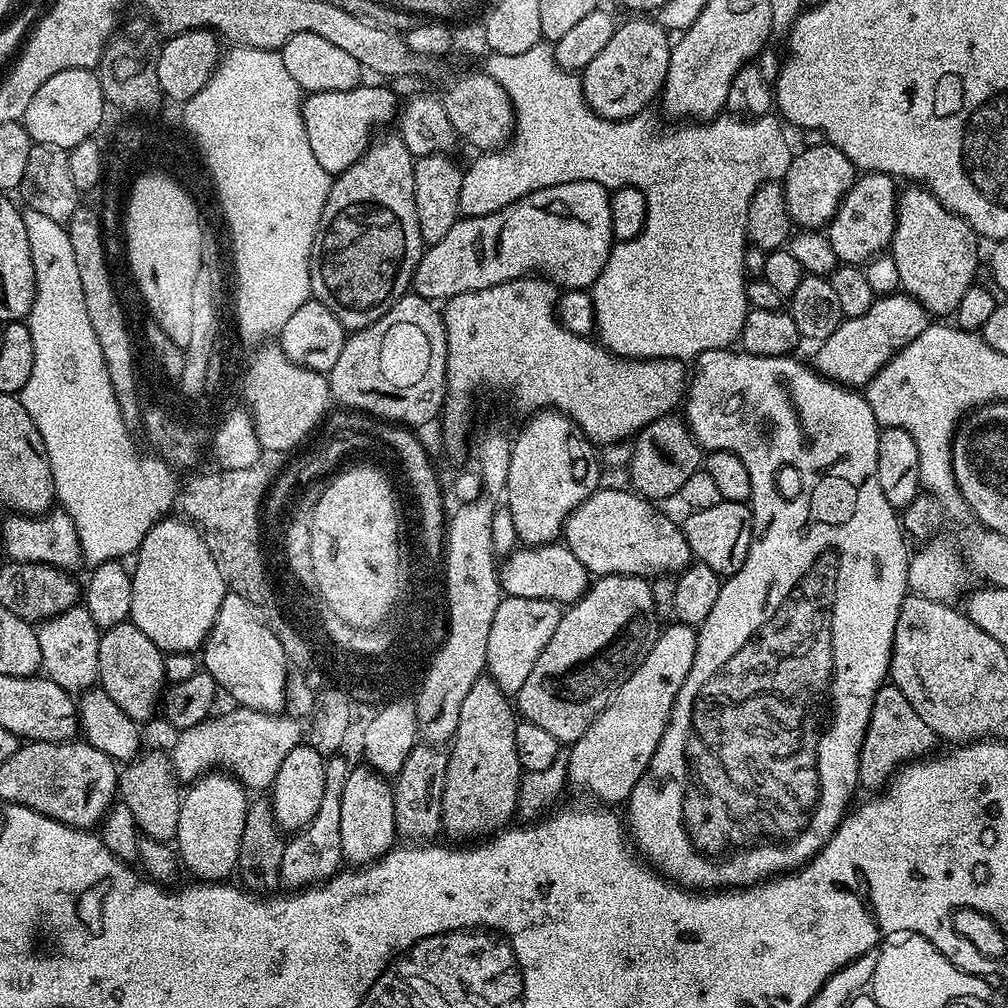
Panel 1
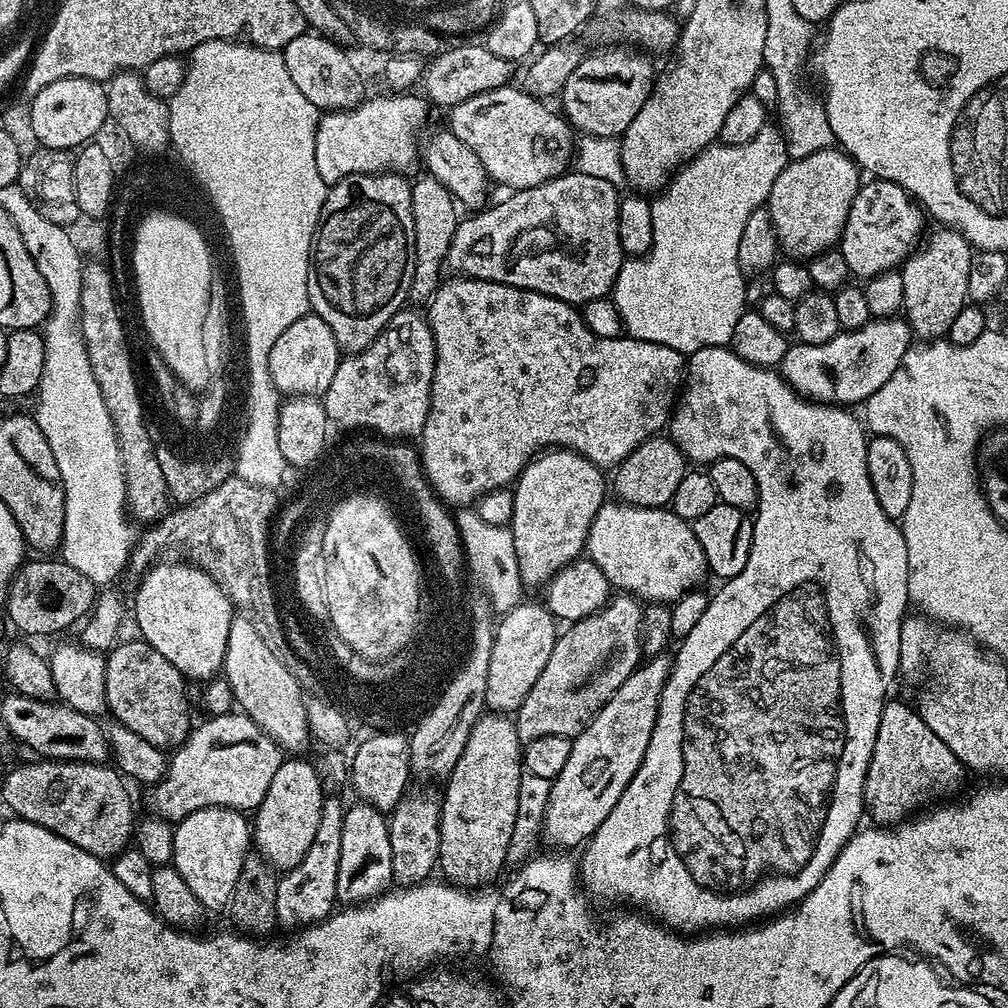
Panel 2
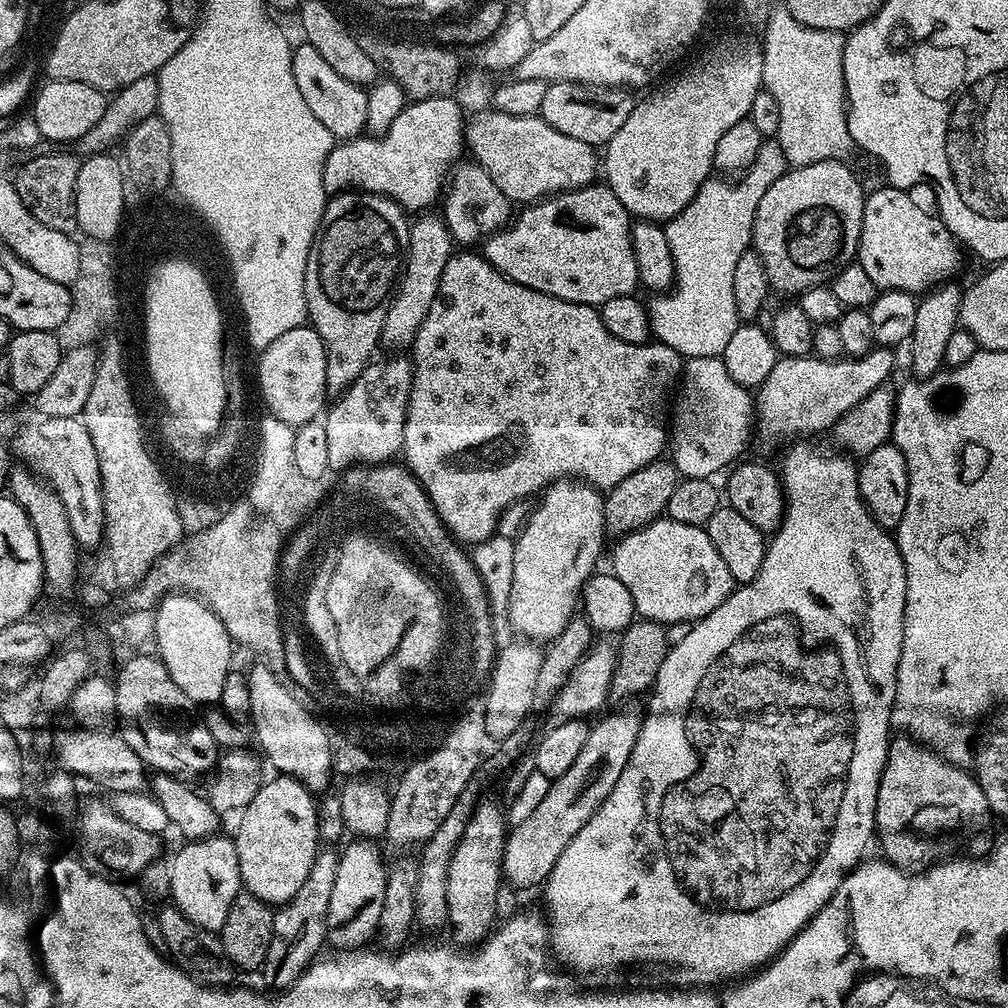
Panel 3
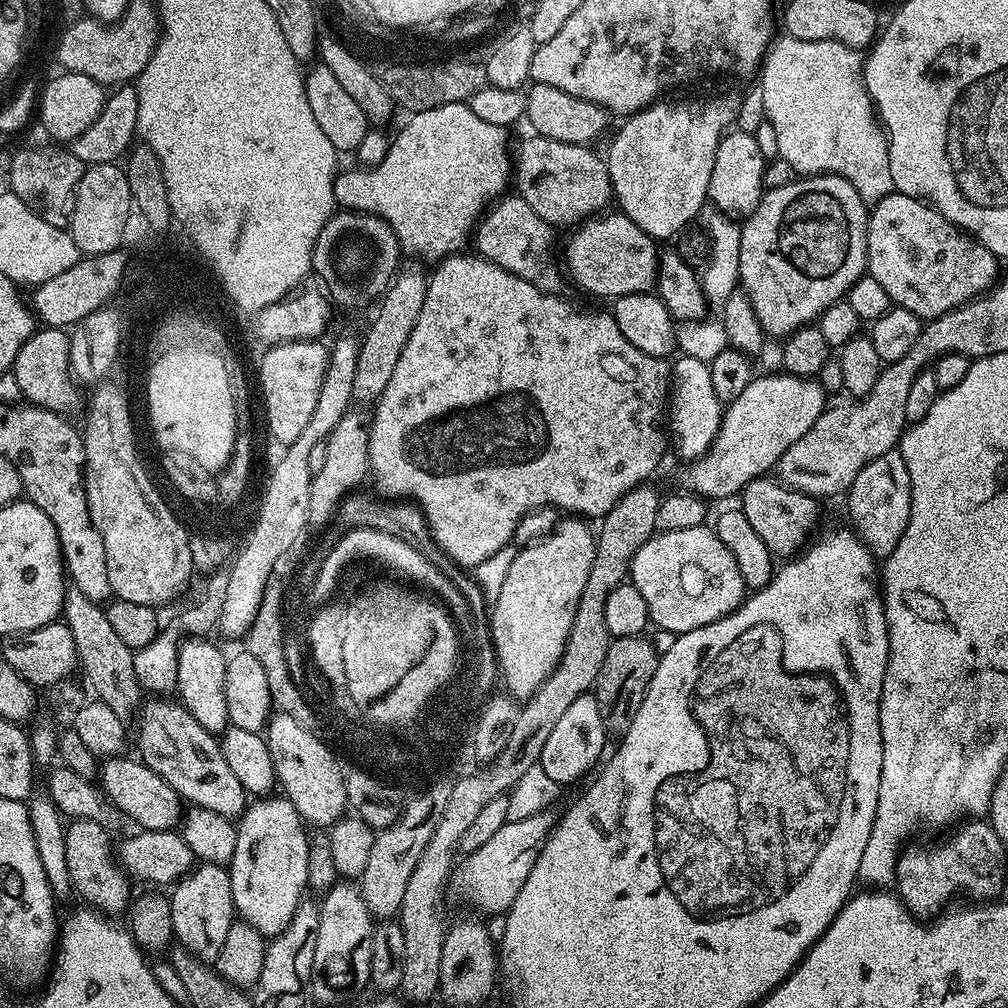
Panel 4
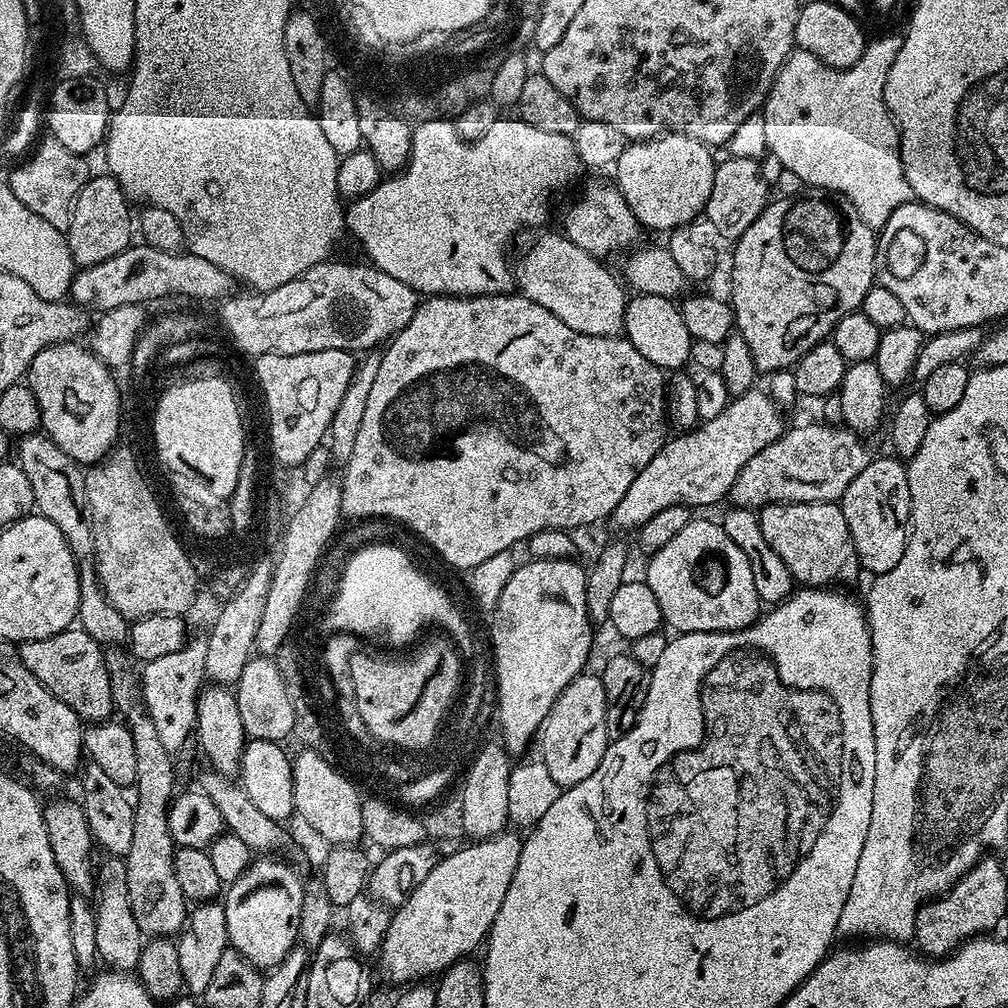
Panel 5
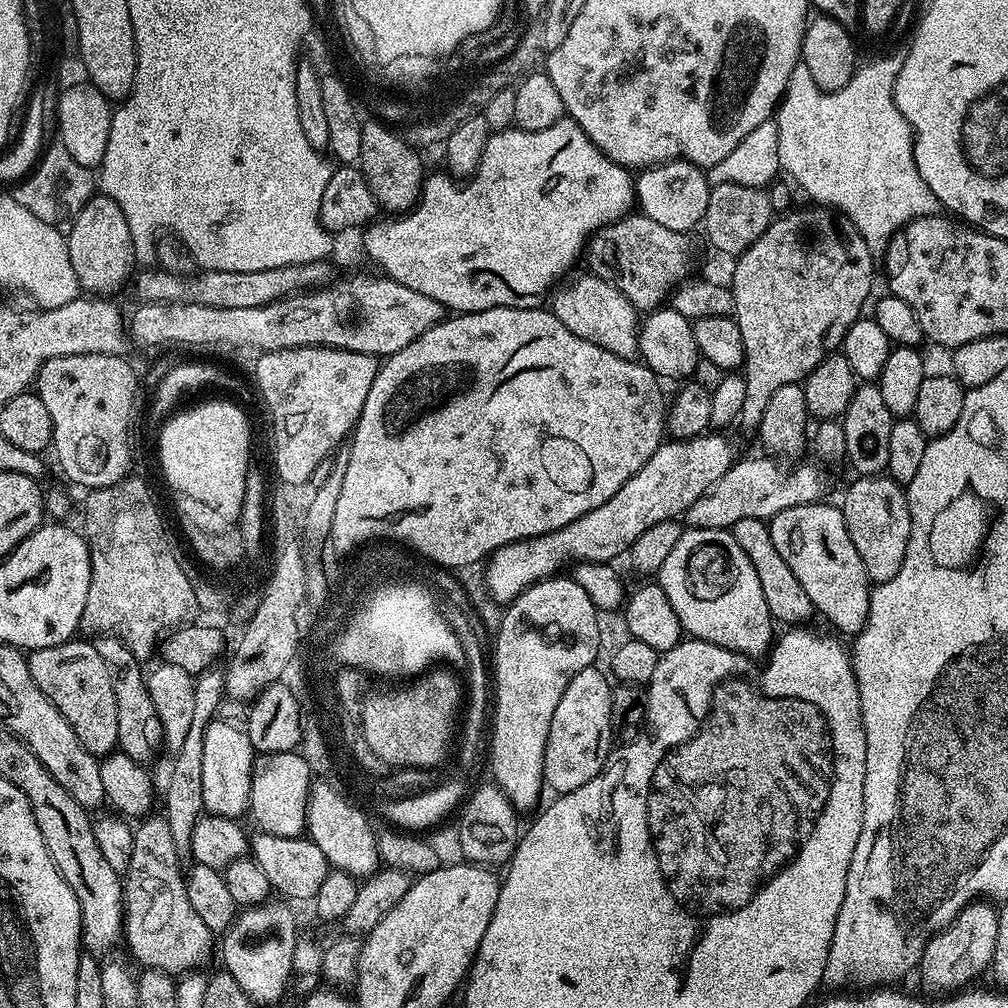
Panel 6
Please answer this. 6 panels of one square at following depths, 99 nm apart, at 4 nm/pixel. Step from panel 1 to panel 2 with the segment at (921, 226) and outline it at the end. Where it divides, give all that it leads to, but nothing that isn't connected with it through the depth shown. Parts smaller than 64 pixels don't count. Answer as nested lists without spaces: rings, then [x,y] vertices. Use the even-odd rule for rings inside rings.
[[[940,226],[937,229],[937,232],[927,233],[923,243],[899,269],[902,287],[906,290],[902,312],[908,321],[911,335],[915,339],[917,336],[920,342],[945,339],[954,318],[969,303],[967,287],[974,249],[955,228]]]

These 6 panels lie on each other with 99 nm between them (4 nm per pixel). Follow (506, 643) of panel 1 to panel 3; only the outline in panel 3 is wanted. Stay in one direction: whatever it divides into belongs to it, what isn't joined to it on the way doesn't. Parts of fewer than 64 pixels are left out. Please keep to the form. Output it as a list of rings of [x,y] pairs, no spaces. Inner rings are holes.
[[[516,638],[513,644],[499,649],[496,664],[491,665],[491,679],[487,683],[485,700],[485,730],[489,741],[503,742],[525,723],[528,712],[533,711],[534,682],[542,667],[544,653],[539,643],[528,638]]]

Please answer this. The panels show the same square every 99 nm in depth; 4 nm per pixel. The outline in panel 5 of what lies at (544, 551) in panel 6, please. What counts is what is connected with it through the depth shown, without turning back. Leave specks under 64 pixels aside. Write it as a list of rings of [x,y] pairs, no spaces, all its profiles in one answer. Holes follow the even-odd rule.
[[[764,390],[744,392],[729,399],[727,406],[714,418],[703,421],[701,426],[685,431],[665,442],[650,458],[647,466],[640,471],[638,478],[630,482],[630,490],[622,494],[618,506],[614,506],[610,517],[620,528],[635,530],[641,528],[649,518],[654,518],[658,510],[666,510],[666,506],[686,504],[716,504],[727,497],[733,482],[742,466],[758,454],[758,450],[766,450],[770,442],[774,442],[786,431],[786,423],[780,417],[781,409],[773,402],[772,397]]]

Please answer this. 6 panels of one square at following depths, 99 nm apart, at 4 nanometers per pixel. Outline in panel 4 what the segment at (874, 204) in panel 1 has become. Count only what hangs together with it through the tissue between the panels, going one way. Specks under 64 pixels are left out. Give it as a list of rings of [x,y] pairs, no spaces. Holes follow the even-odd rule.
[[[893,190],[871,205],[868,213],[867,275],[886,289],[893,305],[910,310],[921,321],[937,320],[942,314],[989,291],[1001,275],[1000,267],[1002,264],[998,257],[979,244],[975,236],[949,222],[931,203],[923,199]]]

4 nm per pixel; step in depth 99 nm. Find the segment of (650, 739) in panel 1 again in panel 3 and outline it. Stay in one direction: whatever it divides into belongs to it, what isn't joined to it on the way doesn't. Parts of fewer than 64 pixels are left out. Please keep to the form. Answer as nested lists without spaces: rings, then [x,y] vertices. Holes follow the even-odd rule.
[[[624,706],[621,712],[600,720],[589,727],[586,746],[574,758],[574,766],[556,780],[551,781],[549,793],[542,799],[530,818],[513,827],[507,833],[504,848],[503,879],[516,888],[532,888],[543,885],[554,870],[554,862],[570,846],[574,834],[590,822],[590,818],[602,806],[602,802],[614,790],[614,782],[626,770],[626,762],[634,750],[634,742],[640,733],[641,709]]]

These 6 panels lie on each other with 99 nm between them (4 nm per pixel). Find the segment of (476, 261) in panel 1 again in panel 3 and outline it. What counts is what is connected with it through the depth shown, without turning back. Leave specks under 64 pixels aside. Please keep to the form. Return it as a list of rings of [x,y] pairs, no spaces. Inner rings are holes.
[[[593,182],[584,188],[558,192],[519,209],[518,215],[503,230],[493,232],[483,241],[482,255],[498,271],[522,286],[549,292],[575,304],[599,306],[610,298],[633,295],[640,284],[638,266],[630,242],[633,221],[614,190],[604,182]]]

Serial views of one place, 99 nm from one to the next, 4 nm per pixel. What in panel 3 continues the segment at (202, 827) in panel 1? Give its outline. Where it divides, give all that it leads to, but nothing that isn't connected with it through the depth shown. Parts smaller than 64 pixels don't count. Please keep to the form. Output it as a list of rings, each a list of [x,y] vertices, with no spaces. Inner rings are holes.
[[[217,834],[181,845],[170,856],[171,903],[182,910],[194,926],[219,933],[222,922],[226,922],[226,914],[230,914],[230,906],[234,906],[234,898],[242,891],[235,839],[228,837],[227,840],[224,834]]]

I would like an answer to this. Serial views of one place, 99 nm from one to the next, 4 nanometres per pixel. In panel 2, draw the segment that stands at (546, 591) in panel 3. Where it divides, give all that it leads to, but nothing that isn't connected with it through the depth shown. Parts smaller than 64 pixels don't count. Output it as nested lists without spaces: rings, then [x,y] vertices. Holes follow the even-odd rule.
[[[568,448],[545,450],[532,457],[531,462],[520,471],[511,489],[513,494],[513,516],[510,523],[514,534],[514,554],[518,554],[518,570],[525,586],[545,585],[553,576],[572,561],[581,559],[588,542],[588,528],[606,502],[606,476],[599,466],[582,454]]]

